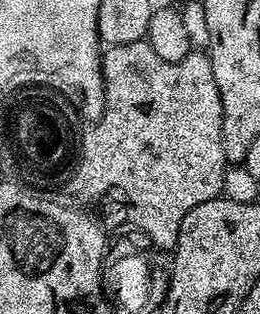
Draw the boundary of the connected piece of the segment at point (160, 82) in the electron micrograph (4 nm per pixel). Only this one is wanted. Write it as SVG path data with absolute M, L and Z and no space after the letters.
M145 39L136 43L120 43L109 46L102 53L102 78L104 79L104 111L82 137L82 146L78 149L78 181L92 196L98 197L103 211L116 224L131 225L132 228L139 229L158 249L173 250L180 235L180 223L184 223L184 215L188 215L188 211L192 211L192 207L205 201L211 201L213 197L221 194L224 175L228 168L222 142L220 91L216 87L216 75L212 75L210 58L205 52L191 51L187 57L180 59L180 63L168 63L162 61L160 55L156 55L156 51L152 51L152 47Z

